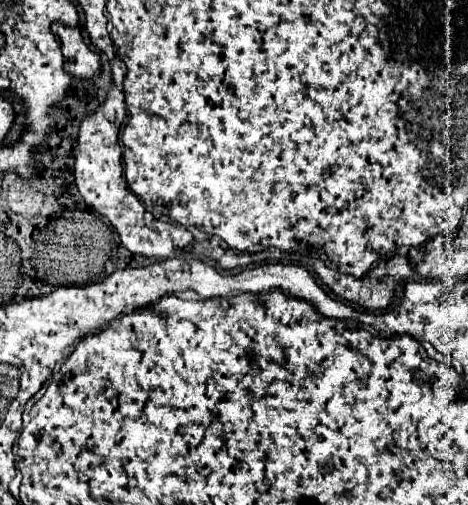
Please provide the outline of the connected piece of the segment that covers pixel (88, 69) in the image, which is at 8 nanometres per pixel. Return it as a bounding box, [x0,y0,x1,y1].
[51,23,99,79]

